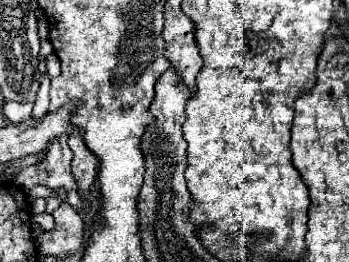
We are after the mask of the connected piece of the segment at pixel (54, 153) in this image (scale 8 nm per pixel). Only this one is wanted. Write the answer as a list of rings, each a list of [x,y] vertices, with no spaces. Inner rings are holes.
[[[68,134],[62,138],[52,138],[48,146],[46,158],[36,166],[26,166],[16,174],[16,184],[24,190],[42,184],[48,188],[64,186],[68,192],[68,202],[82,214],[88,208],[88,200],[84,200],[76,190],[76,180],[70,174],[72,152],[68,150]]]

